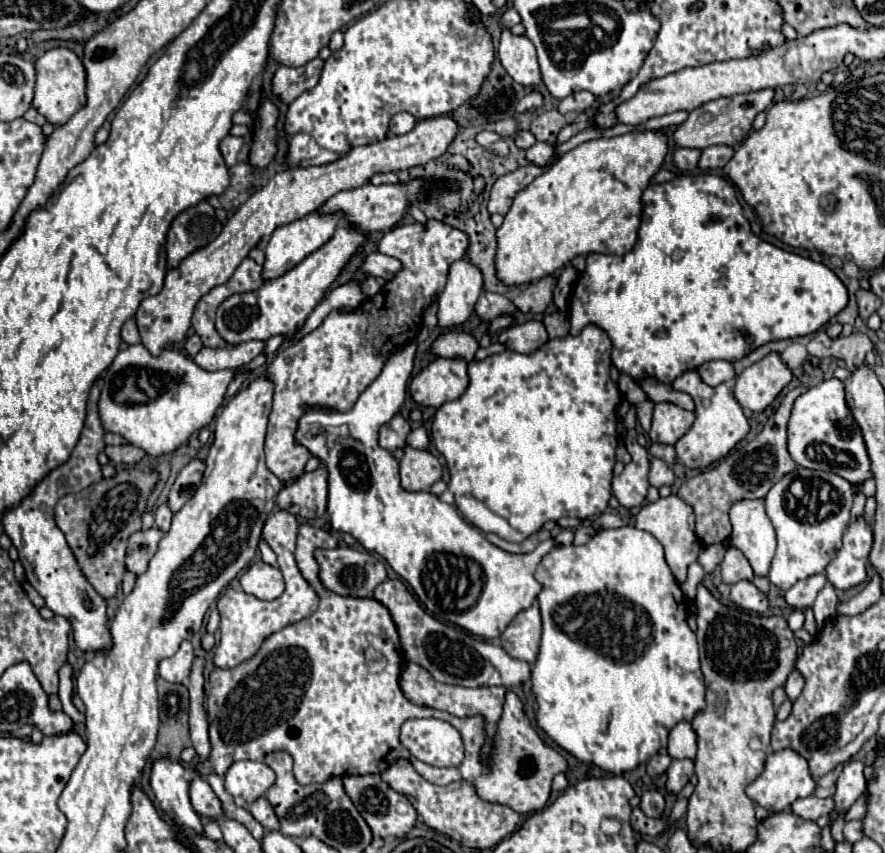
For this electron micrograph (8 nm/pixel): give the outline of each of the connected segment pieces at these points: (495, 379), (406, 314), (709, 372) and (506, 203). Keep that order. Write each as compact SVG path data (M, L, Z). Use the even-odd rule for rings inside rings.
M588 325L580 335L576 335L576 337L566 335L560 339L552 339L530 355L522 355L522 353L506 349L504 353L486 357L482 361L468 363L468 377L470 377L468 389L456 401L444 403L436 411L434 423L432 423L432 441L434 441L436 449L440 451L440 455L444 455L446 467L450 473L448 489L454 495L454 503L456 503L458 511L468 519L468 523L472 523L474 527L478 527L484 533L496 533L498 537L502 537L506 541L520 543L526 537L530 537L532 533L536 533L546 521L558 521L562 517L586 519L590 515L600 515L608 507L608 501L612 497L610 481L614 477L612 469L616 463L616 445L618 445L616 407L622 401L622 393L610 377L610 349L612 349L612 345L610 345L608 335L602 329L598 329L596 325Z
M434 219L428 221L428 227L420 223L394 227L384 233L378 249L384 255L400 259L404 269L378 295L366 299L358 311L330 311L318 329L276 355L266 371L266 377L274 385L274 403L266 435L266 465L276 477L282 481L300 477L310 459L308 449L294 443L294 431L304 413L304 405L328 405L336 411L352 409L358 395L378 377L388 355L416 337L424 307L444 289L448 267L464 257L466 245L468 237L462 231Z
M708 361L698 367L698 373L704 383L708 385L720 385L720 383L732 383L736 377L736 371L730 361Z
M526 165L526 167L520 167L516 171L512 171L512 173L506 173L506 175L498 177L492 191L490 191L488 211L506 215L510 211L510 207L512 207L512 201L514 201L516 193L526 189L540 173L542 173L540 167Z

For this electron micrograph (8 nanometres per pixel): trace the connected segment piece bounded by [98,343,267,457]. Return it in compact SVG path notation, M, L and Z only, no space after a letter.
M142 343L130 345L116 355L104 373L104 387L98 401L102 425L106 431L118 433L132 445L144 449L150 457L172 453L186 443L194 431L212 421L216 409L224 401L224 393L228 383L234 379L234 373L257 369L266 361L267 356L262 353L238 369L210 373L196 367L188 355L174 349L164 349L154 357Z

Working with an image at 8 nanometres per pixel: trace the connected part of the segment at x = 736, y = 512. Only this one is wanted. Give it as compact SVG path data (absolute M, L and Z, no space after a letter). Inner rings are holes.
M764 499L736 501L730 509L730 545L738 547L756 575L766 575L776 549L774 527L766 515Z

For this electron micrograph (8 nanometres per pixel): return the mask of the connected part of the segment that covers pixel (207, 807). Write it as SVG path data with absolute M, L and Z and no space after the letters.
M196 775L190 781L190 801L192 801L192 807L196 809L198 815L204 815L210 819L224 817L220 799L214 795L212 787L208 785L208 781L202 775Z

